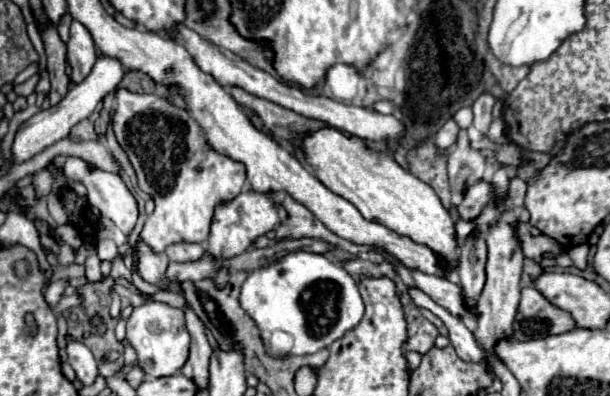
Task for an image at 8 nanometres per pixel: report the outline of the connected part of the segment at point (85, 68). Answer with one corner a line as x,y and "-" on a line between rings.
72,20
70,40
68,40
68,60
72,66
72,78
76,84
80,84
90,74
96,58
98,58
96,46
90,32
78,20

